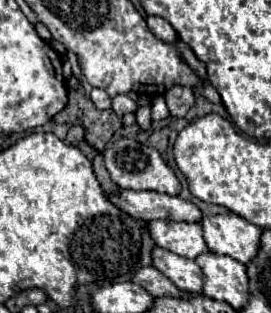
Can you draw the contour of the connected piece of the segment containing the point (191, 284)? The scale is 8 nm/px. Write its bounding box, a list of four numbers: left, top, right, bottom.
[152,247,202,293]

